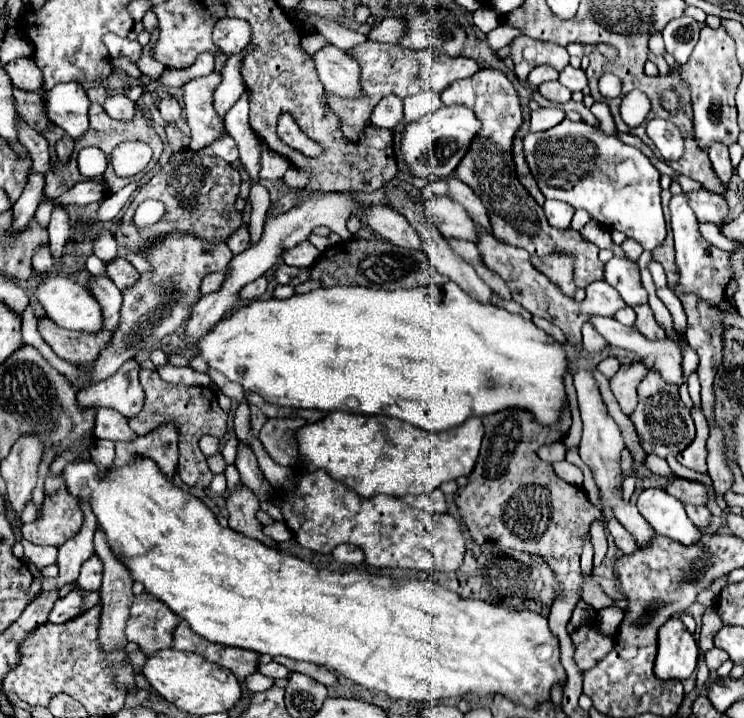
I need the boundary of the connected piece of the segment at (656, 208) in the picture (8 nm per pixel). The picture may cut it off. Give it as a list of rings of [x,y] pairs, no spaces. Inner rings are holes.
[[[565,118],[561,124],[545,132],[527,134],[523,140],[523,150],[537,186],[545,198],[561,200],[571,204],[573,208],[587,210],[595,222],[609,230],[619,230],[625,236],[631,236],[643,246],[643,250],[653,250],[665,240],[667,224],[659,196],[659,172],[637,148],[623,144],[621,140],[617,140],[617,136],[605,134],[601,128],[593,128],[587,122],[571,122]]]

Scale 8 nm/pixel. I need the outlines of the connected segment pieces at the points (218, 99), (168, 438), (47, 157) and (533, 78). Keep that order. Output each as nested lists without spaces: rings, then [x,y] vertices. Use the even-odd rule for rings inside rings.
[[[249,44],[247,48],[243,48],[243,52],[233,54],[233,56],[227,60],[225,68],[223,68],[221,82],[219,82],[219,86],[215,88],[215,94],[213,94],[213,108],[215,108],[215,112],[217,112],[221,118],[229,112],[229,108],[231,108],[231,106],[239,100],[239,96],[247,90],[245,80],[243,80],[243,76],[241,76],[241,70],[237,70],[237,68],[241,66],[243,58],[245,58],[247,54],[251,54],[253,50],[255,50],[255,46]]]
[[[163,422],[145,436],[137,436],[131,442],[117,442],[115,444],[117,454],[113,466],[123,466],[131,454],[149,456],[157,462],[163,474],[171,478],[177,468],[177,440],[179,440],[179,428],[175,428],[175,424]]]
[[[23,120],[19,122],[19,140],[31,154],[31,170],[29,174],[49,174],[53,170],[49,144],[43,136],[39,136],[33,128],[29,128]]]
[[[543,64],[543,66],[535,66],[535,68],[529,72],[529,76],[527,76],[527,82],[529,82],[529,86],[537,88],[539,84],[543,84],[543,82],[549,82],[549,80],[557,80],[557,78],[559,78],[559,72],[557,72],[553,66],[547,66],[547,64]]]

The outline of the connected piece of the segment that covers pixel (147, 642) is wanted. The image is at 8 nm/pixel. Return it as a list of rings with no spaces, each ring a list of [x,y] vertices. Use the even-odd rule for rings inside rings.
[[[149,594],[135,598],[131,606],[131,616],[127,622],[129,642],[139,644],[139,648],[151,656],[161,648],[171,646],[171,634],[179,622],[179,616],[173,614],[165,604],[155,600]]]

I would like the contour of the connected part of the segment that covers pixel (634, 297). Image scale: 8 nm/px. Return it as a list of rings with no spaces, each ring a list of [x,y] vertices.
[[[611,258],[605,264],[605,282],[611,284],[629,306],[647,302],[647,292],[641,286],[639,268],[625,258]]]

